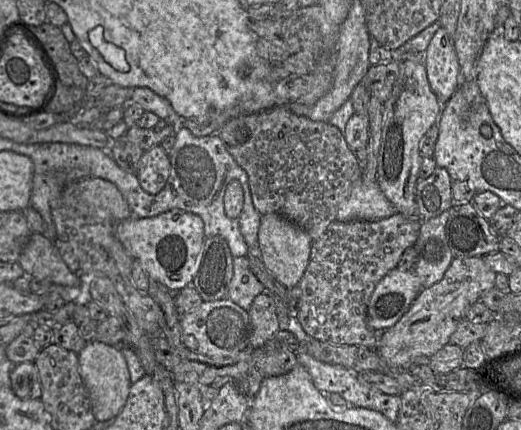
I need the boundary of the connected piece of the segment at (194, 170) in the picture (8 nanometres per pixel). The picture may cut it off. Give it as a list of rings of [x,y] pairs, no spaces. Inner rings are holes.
[[[182,126],[175,136],[175,145],[169,154],[171,163],[169,178],[164,188],[155,195],[147,193],[140,186],[137,175],[122,169],[108,152],[104,152],[104,156],[92,158],[92,161],[88,161],[86,166],[71,167],[88,170],[90,176],[103,178],[115,184],[128,203],[134,217],[154,217],[174,208],[198,214],[204,222],[204,235],[206,237],[214,235],[224,237],[233,256],[233,277],[226,299],[248,311],[257,295],[268,292],[250,270],[249,260],[246,256],[249,252],[255,257],[261,257],[258,243],[261,215],[253,204],[248,175],[227,151],[218,135],[196,137],[189,129]],[[234,179],[241,183],[244,191],[243,208],[237,219],[229,218],[224,211],[226,186]]]

